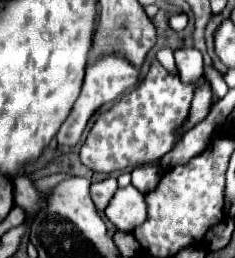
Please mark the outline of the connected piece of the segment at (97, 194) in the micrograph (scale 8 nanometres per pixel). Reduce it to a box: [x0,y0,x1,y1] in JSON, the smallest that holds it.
[90,178,118,214]

